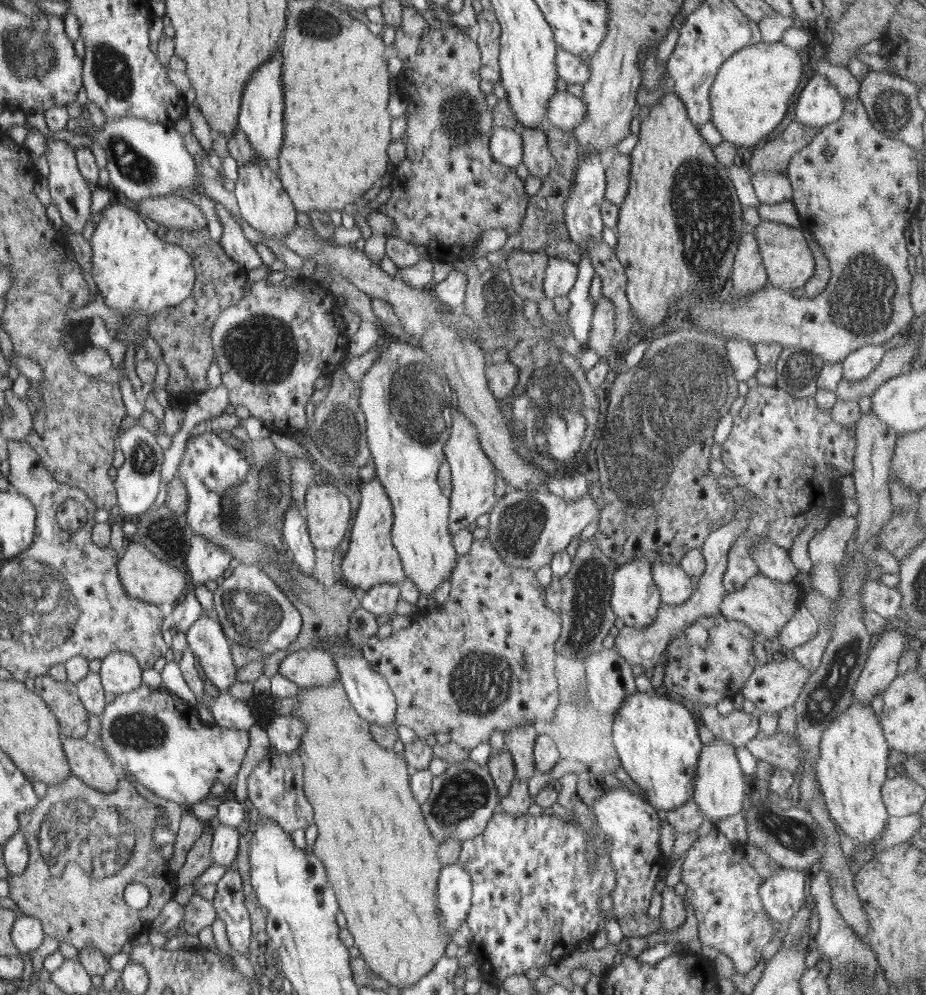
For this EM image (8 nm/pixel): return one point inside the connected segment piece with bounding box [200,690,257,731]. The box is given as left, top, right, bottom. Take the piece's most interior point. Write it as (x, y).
(228, 712)

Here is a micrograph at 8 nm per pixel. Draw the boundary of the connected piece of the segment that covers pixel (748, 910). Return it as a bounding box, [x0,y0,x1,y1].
[681,830,774,974]

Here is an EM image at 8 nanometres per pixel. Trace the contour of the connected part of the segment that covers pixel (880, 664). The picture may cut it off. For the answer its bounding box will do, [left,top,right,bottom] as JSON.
[853,628,909,704]

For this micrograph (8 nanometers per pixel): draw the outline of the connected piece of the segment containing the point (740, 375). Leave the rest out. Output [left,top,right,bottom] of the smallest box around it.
[724,339,760,383]

